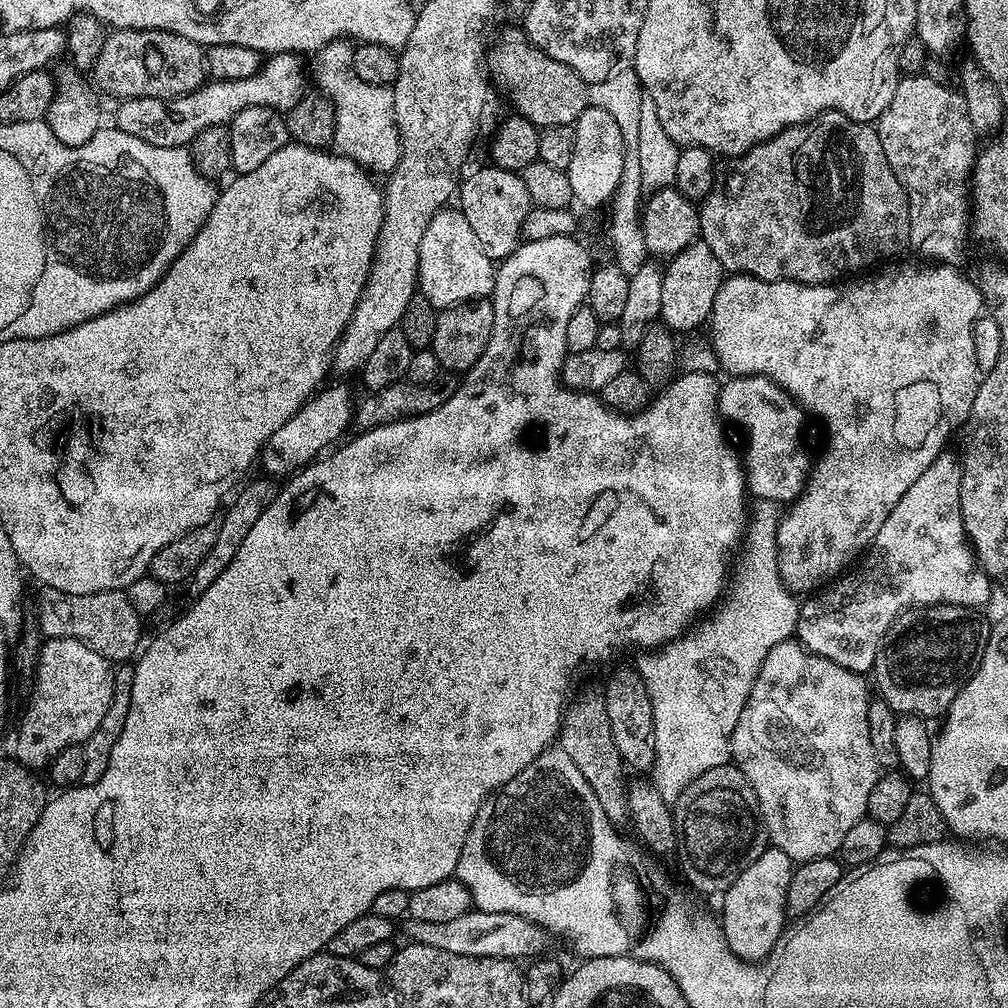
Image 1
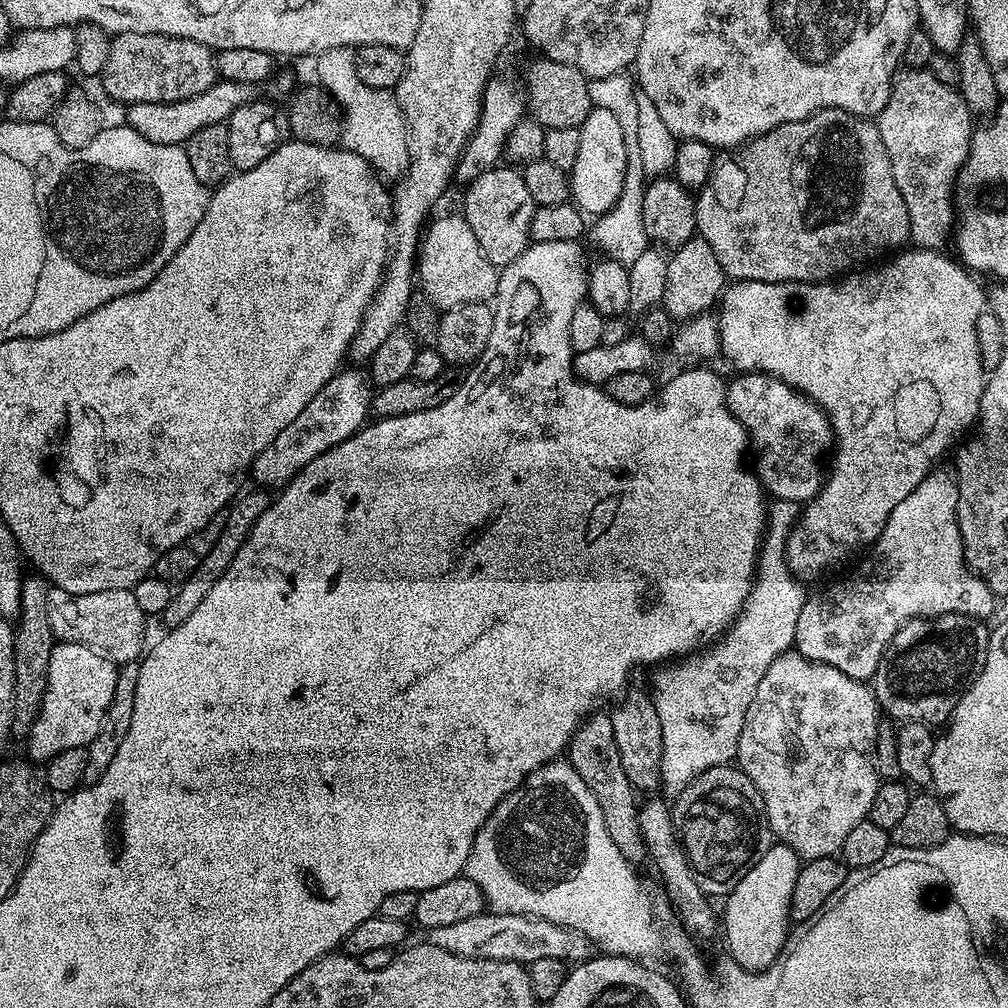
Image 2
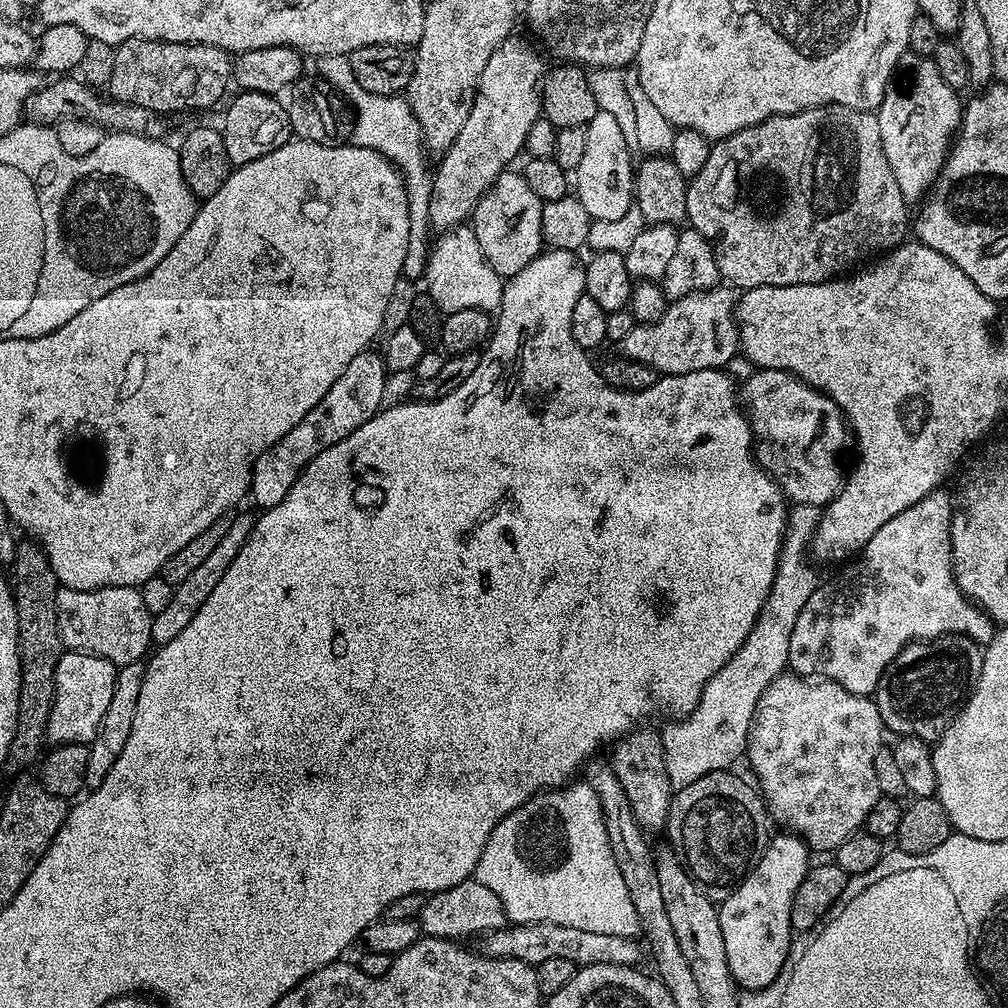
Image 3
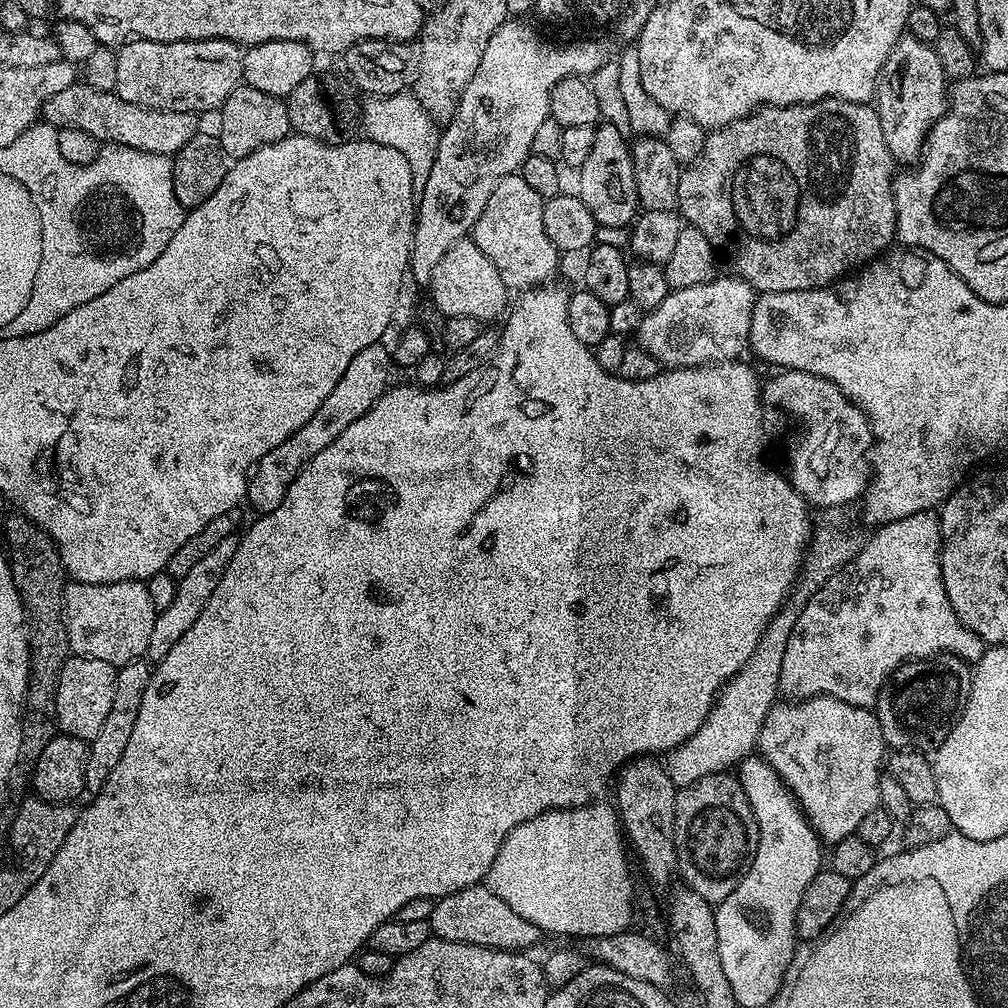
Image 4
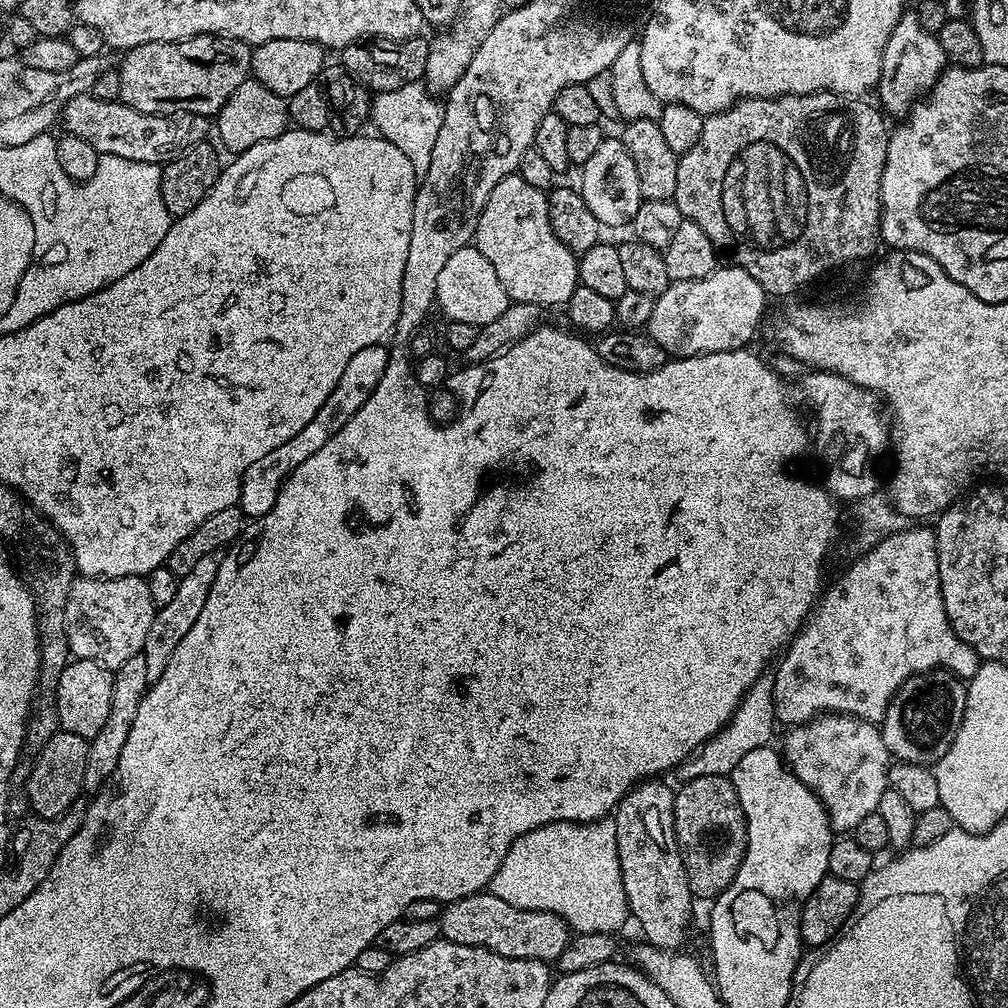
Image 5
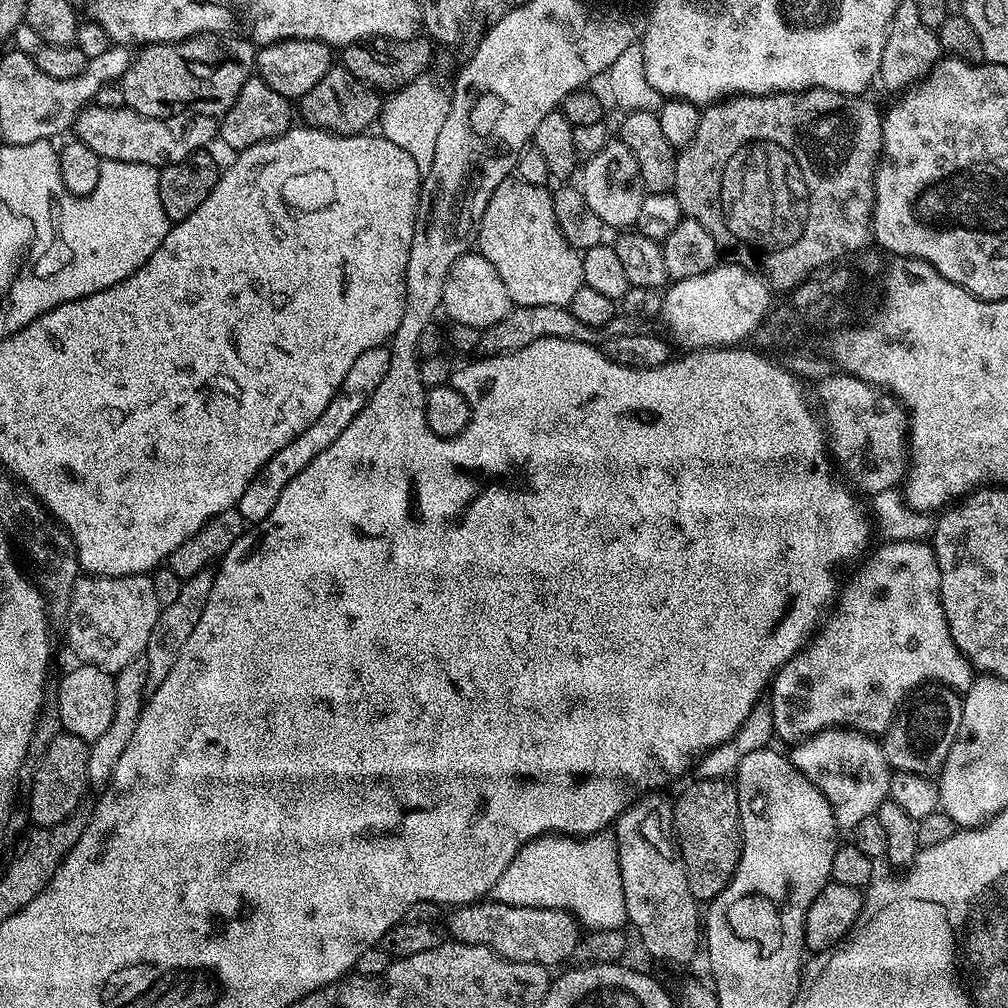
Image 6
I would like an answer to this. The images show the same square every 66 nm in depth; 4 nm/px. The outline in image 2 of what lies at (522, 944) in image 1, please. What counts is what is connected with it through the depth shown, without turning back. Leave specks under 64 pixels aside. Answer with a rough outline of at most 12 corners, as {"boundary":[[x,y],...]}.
{"boundary":[[485,910],[427,929],[462,958],[530,965],[583,962],[581,932],[537,916]]}

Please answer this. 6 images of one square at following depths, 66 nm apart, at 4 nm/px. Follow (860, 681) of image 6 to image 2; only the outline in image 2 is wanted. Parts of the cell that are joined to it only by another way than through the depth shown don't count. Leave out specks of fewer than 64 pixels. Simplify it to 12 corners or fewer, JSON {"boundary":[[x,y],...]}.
{"boundary":[[933,470],[849,576],[811,593],[795,651],[875,677],[908,620],[981,622],[958,486]]}

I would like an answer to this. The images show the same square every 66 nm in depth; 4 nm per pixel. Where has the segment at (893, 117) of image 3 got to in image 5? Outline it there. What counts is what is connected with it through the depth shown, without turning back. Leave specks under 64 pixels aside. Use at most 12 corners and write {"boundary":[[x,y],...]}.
{"boundary":[[905,11],[882,54],[879,103],[907,113],[945,67],[937,33]]}

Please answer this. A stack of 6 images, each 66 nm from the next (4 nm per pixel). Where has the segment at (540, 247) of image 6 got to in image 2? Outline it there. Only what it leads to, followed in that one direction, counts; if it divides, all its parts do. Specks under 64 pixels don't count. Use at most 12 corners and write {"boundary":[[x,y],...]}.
{"boundary":[[488,168],[462,215],[497,269],[530,247],[538,207],[523,171]]}

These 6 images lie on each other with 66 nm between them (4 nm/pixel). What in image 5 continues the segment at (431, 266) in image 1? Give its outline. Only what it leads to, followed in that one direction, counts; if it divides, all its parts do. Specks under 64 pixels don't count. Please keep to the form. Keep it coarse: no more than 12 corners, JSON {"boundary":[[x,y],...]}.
{"boundary":[[474,246],[439,271],[435,307],[451,322],[502,318],[509,303]]}

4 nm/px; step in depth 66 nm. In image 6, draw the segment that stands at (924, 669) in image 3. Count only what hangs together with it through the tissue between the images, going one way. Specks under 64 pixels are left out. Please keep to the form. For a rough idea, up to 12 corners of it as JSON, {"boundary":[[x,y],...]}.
{"boundary":[[928,686],[882,736],[889,769],[935,777],[962,722],[961,697]]}

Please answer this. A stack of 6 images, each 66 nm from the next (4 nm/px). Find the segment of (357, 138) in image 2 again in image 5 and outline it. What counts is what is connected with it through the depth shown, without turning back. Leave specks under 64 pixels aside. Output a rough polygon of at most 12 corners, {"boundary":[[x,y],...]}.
{"boundary":[[420,80],[371,97],[370,124],[424,177],[441,101]]}

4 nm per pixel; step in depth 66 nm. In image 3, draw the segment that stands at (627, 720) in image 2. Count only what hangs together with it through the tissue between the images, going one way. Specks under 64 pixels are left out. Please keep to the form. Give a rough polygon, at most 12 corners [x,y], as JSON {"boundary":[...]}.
{"boundary":[[637,727],[610,763],[645,833],[668,823],[674,789],[661,733]]}

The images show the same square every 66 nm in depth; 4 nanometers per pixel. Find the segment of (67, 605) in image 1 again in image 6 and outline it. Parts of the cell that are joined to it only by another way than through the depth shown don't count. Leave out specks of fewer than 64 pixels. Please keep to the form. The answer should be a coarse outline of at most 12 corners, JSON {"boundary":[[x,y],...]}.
{"boundary":[[81,574],[63,621],[80,664],[144,655],[151,575]]}

